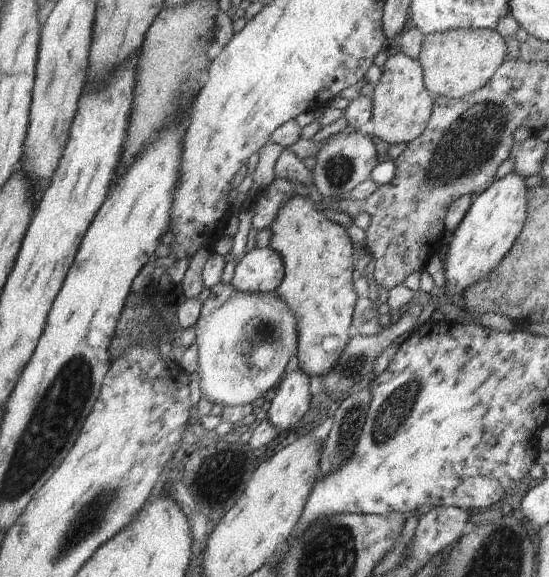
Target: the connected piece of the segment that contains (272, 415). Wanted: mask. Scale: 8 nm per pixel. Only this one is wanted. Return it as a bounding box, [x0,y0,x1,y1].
[266,366,312,433]

